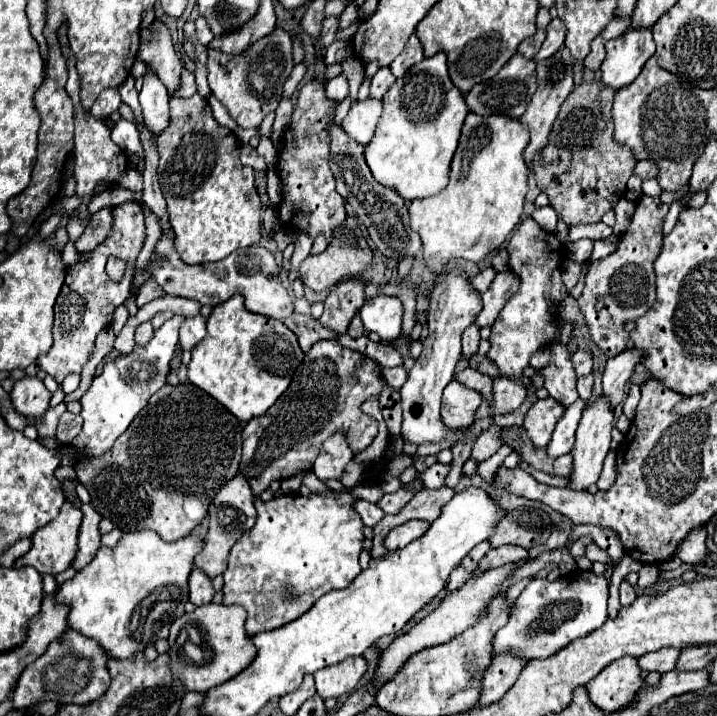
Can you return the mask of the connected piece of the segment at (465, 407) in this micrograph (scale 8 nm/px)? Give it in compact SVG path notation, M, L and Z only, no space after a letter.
M451 381L445 387L445 395L443 395L443 419L447 423L447 427L453 429L467 429L475 423L475 413L477 407L481 405L483 397L461 385L459 381Z

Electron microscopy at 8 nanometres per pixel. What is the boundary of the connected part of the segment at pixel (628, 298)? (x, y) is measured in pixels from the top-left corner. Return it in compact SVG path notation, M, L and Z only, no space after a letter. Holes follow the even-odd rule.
M643 195L637 201L637 209L635 209L629 229L621 235L619 249L605 259L593 261L589 267L589 273L585 277L585 289L577 301L587 321L593 343L607 357L613 357L625 351L629 333L623 329L623 325L627 321L637 321L639 317L643 317L655 303L653 261L657 259L661 245L663 245L663 219L667 211L669 211L669 205L665 205L659 197ZM597 299L603 299L601 311L597 311L595 307Z

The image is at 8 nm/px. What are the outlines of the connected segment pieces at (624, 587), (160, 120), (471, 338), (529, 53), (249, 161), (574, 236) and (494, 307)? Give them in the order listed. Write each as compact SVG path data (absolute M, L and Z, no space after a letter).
M623 579L623 581L621 581L621 605L623 605L623 607L631 605L631 603L635 601L635 597L637 597L637 593L635 593L633 585L631 585L627 579Z
M145 73L145 83L139 93L141 113L145 127L153 135L161 135L165 127L169 127L169 95L165 85L151 73Z
M473 323L473 325L469 325L467 331L461 335L461 345L463 345L463 351L461 351L461 353L463 353L463 355L461 355L462 359L457 363L455 373L468 367L469 357L475 355L477 349L479 349L479 341L481 341L481 337L479 337L479 327Z
M537 31L533 37L529 37L529 39L525 39L521 45L519 45L519 53L521 55L525 55L527 59L533 59L535 55L537 55L537 51L541 49L541 45L543 45L543 41L545 41L545 31Z
M243 145L243 147L241 147L241 163L253 167L255 171L265 171L265 169L267 169L263 157L261 157L251 145Z
M591 223L591 225L579 225L579 227L571 227L569 229L569 239L577 241L581 237L591 239L591 241L599 241L599 239L607 239L611 237L613 229L605 223Z
M503 271L497 273L491 287L481 295L483 299L483 309L477 315L475 323L479 327L491 327L499 315L499 311L503 309L503 305L509 301L509 297L517 291L519 287L519 279L517 275L513 275L513 271Z

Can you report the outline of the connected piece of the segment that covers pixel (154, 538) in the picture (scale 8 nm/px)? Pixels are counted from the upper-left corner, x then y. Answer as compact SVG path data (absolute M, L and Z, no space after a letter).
M149 529L123 533L113 549L101 545L93 561L59 587L57 603L71 605L69 627L95 639L111 657L127 659L147 645L167 639L175 611L177 617L185 613L189 573L201 549L203 539L197 535L167 543Z

